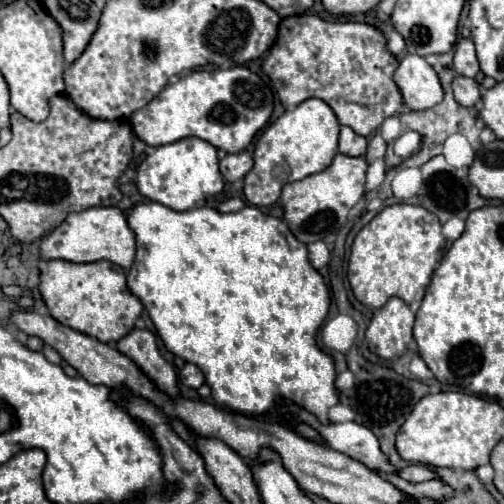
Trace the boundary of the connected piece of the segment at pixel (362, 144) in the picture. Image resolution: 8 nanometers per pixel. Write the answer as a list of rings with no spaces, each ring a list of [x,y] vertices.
[[[342,126],[340,130],[340,154],[346,154],[346,156],[366,156],[366,146],[368,146],[368,140],[360,134],[356,134],[352,128],[348,126]]]

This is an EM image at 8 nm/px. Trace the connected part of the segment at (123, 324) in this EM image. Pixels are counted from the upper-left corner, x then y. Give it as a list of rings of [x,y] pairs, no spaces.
[[[50,260],[40,274],[38,286],[50,314],[68,328],[94,336],[102,342],[118,342],[142,314],[142,302],[126,288],[124,270],[108,260],[92,264],[74,264],[66,260]]]

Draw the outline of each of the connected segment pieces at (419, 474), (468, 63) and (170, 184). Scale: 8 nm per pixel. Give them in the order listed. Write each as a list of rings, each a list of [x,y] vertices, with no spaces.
[[[406,466],[406,468],[402,468],[402,470],[398,472],[398,476],[400,476],[400,478],[404,478],[404,480],[408,480],[408,482],[418,484],[418,482],[432,480],[436,474],[434,474],[434,472],[430,472],[426,466]]]
[[[466,38],[458,40],[456,52],[454,52],[454,70],[460,76],[468,76],[468,78],[474,78],[480,72],[472,40],[466,40]]]
[[[184,138],[174,144],[158,146],[138,168],[138,190],[146,198],[172,210],[190,210],[222,192],[224,178],[218,170],[216,148],[200,138]]]

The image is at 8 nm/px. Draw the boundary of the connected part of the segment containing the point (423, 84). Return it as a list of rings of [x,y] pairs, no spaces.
[[[406,54],[400,60],[398,70],[394,72],[394,82],[410,110],[432,108],[444,98],[436,70],[418,54]]]

